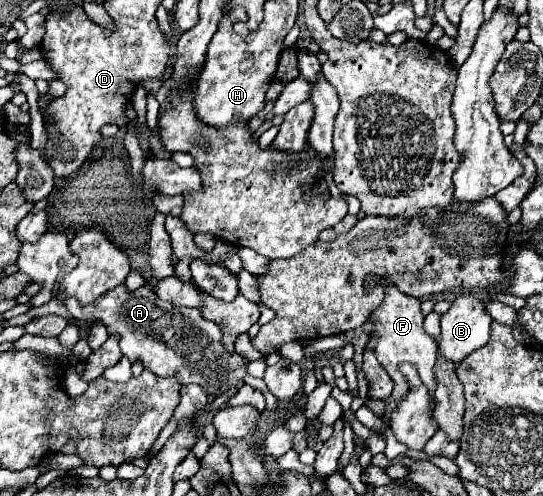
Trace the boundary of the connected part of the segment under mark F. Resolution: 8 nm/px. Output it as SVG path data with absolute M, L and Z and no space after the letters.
M387 280L387 286L385 286L385 298L383 302L371 312L371 322L373 322L373 334L377 336L377 346L375 346L375 354L377 354L377 360L379 364L389 372L391 380L395 382L395 388L393 388L393 400L401 400L405 390L407 390L407 380L401 372L401 364L403 362L411 362L423 384L429 388L429 392L433 394L435 392L435 378L433 378L433 366L435 366L435 360L437 360L437 342L435 338L431 338L425 330L423 330L423 314L421 314L421 308L419 308L419 300L413 298L413 296L407 296L403 292L399 292L391 280Z

